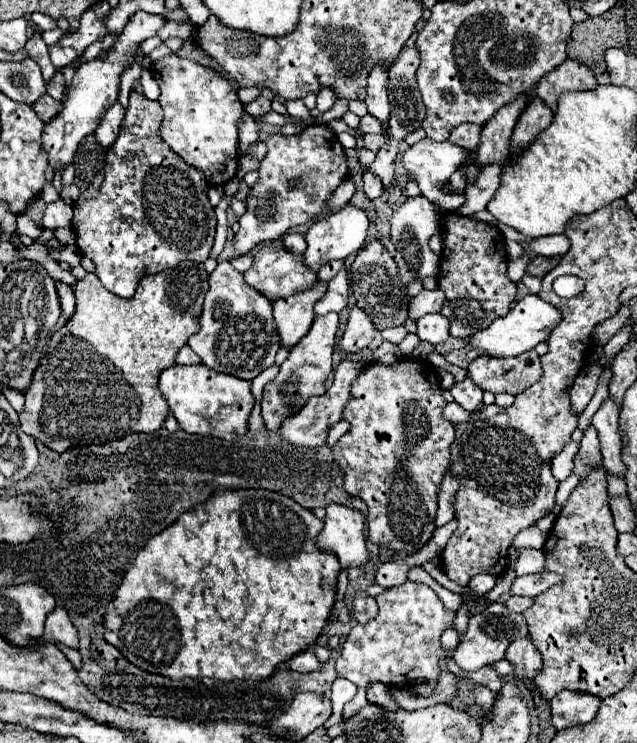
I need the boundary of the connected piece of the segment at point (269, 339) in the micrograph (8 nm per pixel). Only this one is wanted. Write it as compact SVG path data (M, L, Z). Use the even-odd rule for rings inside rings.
M227 260L217 264L209 276L209 284L211 286L205 294L203 312L199 316L201 328L189 338L187 344L205 366L243 380L251 380L265 368L273 366L275 354L279 350L279 336L273 324L271 302L255 288L251 288L243 280L243 274L237 272Z

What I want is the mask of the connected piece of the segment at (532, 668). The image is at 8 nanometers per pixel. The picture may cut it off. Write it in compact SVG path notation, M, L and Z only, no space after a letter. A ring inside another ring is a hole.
M529 636L517 638L507 648L507 656L505 658L517 666L517 676L523 682L533 682L535 672L541 668L541 654L539 654L539 650L535 650L535 646L533 646Z

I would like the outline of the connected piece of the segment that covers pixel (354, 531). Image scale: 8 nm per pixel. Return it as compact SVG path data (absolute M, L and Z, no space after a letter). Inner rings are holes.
M331 502L325 508L325 526L317 536L317 548L331 550L343 568L361 566L369 560L365 548L365 516L349 506Z

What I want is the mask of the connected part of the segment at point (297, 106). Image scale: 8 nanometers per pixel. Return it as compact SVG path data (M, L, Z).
M297 98L297 100L285 100L285 108L287 108L287 112L289 112L291 116L303 118L307 124L313 124L313 122L315 122L315 118L309 114L309 110L307 110L307 106L303 104L301 98Z

